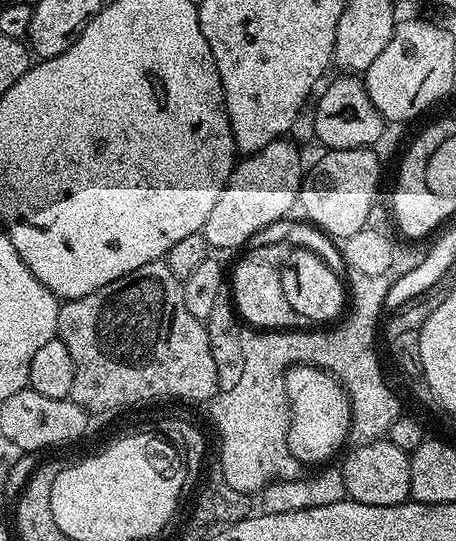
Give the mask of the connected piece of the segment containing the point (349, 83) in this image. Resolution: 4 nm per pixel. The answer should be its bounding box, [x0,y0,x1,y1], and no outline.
[314,73,386,151]

